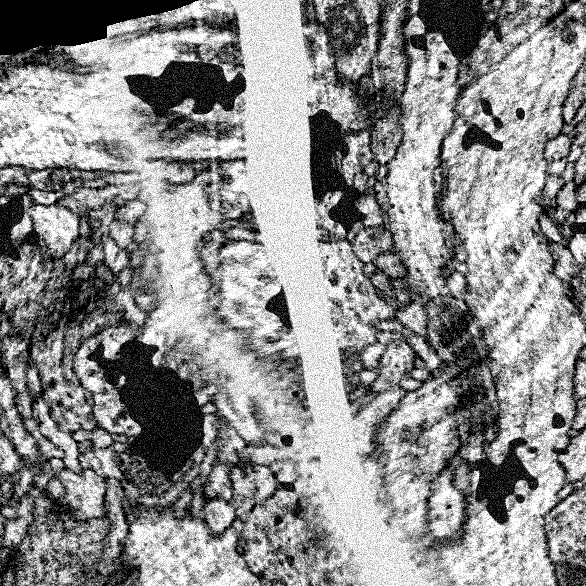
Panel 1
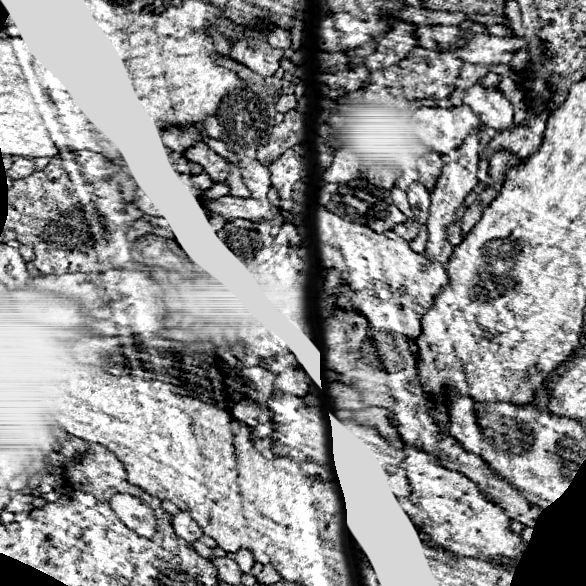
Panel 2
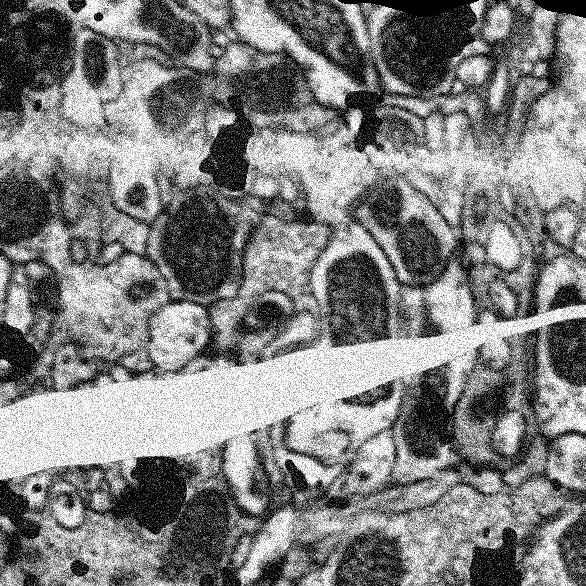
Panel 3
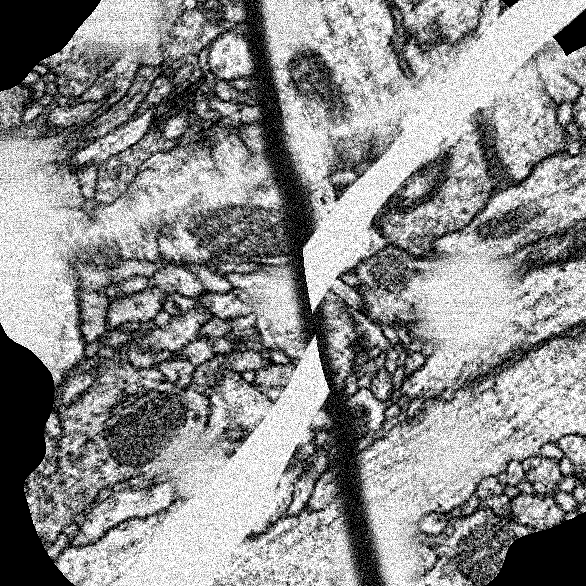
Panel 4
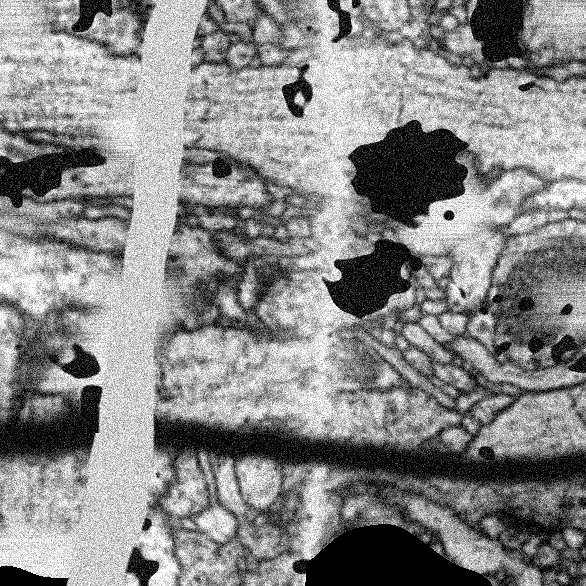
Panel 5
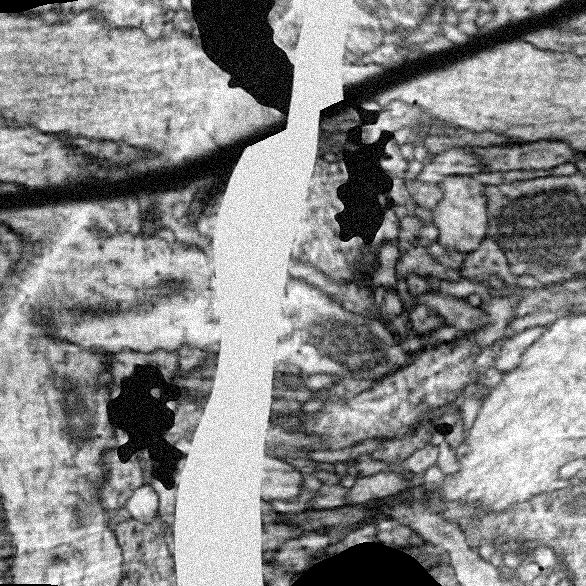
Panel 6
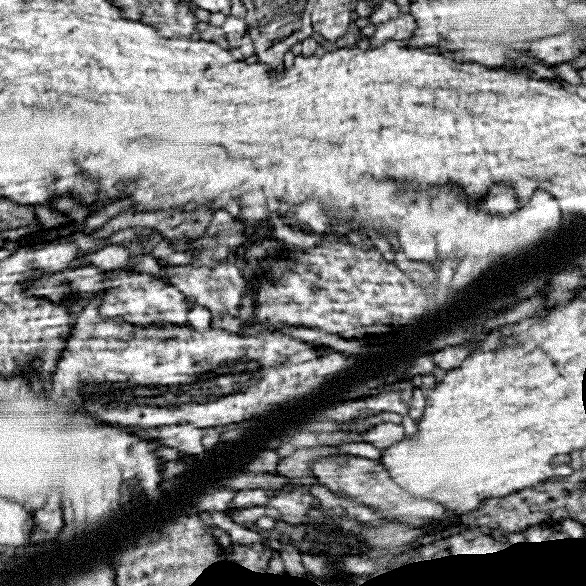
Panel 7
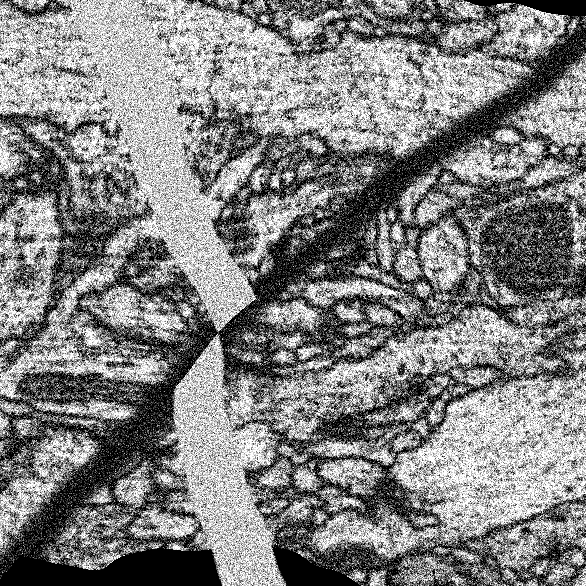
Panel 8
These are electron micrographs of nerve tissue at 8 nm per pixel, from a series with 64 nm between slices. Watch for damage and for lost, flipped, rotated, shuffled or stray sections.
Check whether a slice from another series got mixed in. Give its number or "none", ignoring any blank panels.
3

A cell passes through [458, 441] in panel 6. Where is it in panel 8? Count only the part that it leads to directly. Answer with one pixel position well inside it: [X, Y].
[436, 410]

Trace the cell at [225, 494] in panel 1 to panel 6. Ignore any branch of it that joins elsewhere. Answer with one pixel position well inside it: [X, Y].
[460, 314]

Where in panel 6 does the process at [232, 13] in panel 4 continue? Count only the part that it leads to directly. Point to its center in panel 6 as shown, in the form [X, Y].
[146, 504]

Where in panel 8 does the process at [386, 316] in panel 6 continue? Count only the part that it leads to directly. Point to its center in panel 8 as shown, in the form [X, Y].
[347, 312]

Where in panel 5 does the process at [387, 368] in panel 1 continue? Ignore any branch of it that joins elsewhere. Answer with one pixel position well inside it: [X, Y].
[439, 268]

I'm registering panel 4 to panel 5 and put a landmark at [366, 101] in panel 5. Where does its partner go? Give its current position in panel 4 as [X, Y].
[378, 488]

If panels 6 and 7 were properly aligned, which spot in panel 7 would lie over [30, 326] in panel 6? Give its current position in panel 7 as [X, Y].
[92, 414]

